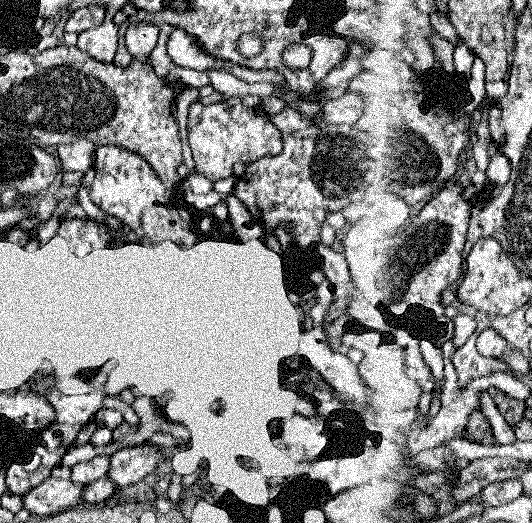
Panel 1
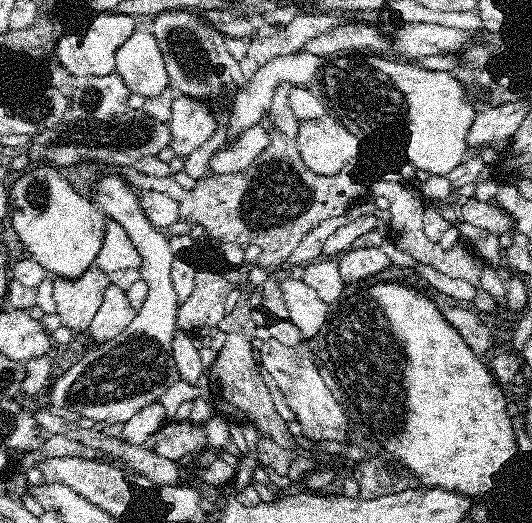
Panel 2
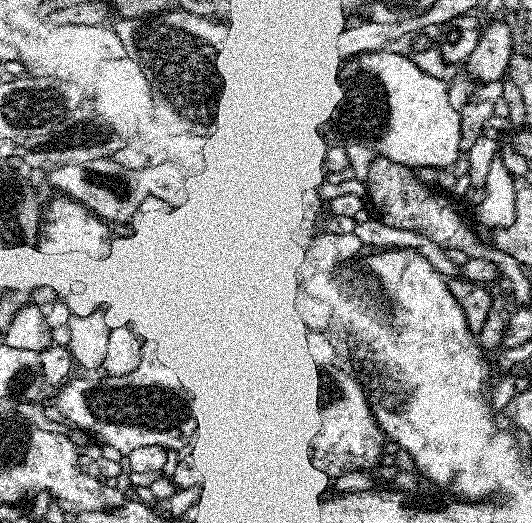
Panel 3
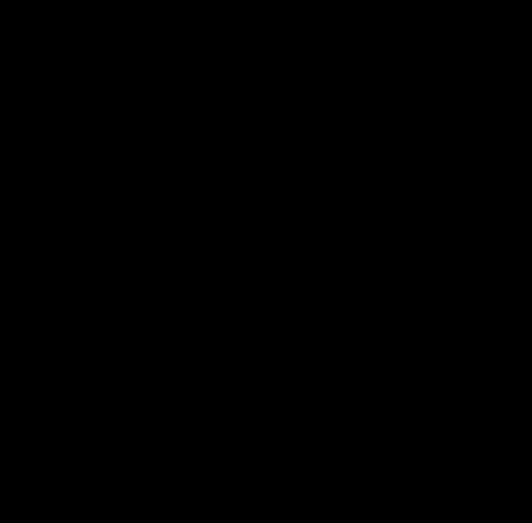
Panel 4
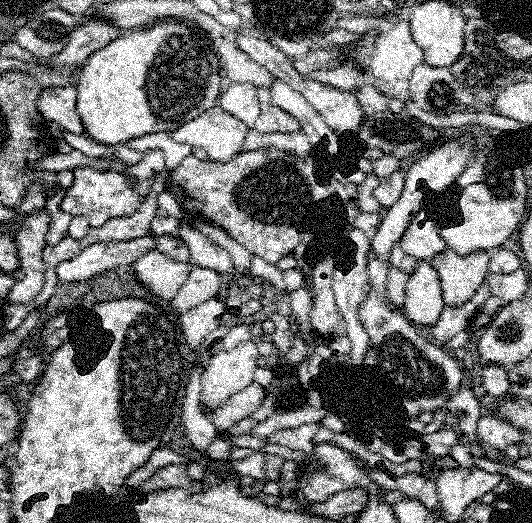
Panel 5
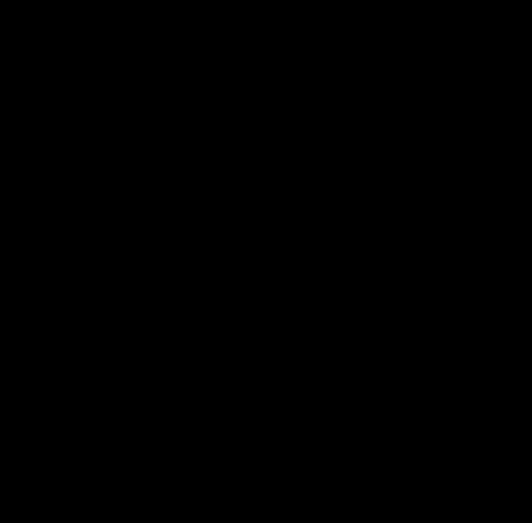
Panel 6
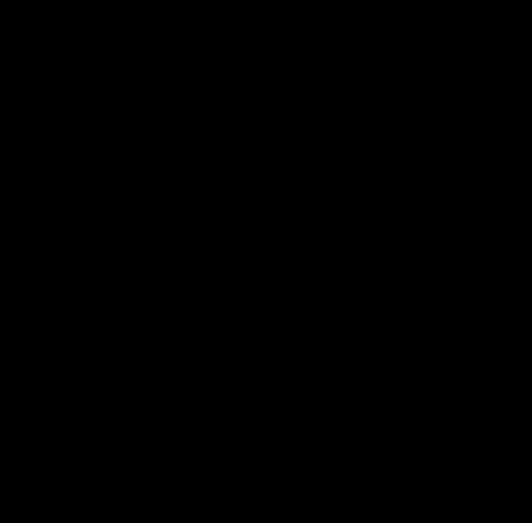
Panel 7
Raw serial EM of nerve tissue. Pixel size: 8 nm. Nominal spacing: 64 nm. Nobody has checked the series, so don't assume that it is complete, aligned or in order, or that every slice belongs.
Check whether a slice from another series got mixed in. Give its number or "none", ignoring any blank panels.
1

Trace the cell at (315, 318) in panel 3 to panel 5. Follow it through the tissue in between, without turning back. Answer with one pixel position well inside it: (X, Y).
(195, 324)

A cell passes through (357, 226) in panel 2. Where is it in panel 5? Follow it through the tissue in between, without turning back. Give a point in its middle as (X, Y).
(203, 253)

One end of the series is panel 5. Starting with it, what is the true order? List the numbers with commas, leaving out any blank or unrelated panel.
5, 2, 3

